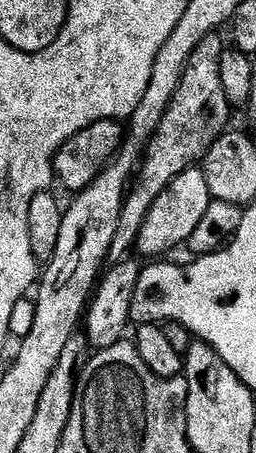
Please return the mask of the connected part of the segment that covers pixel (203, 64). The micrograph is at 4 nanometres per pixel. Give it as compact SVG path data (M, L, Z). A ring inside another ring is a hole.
M208 35L201 44L190 54L189 64L186 65L185 72L181 76L181 84L169 104L166 116L161 120L161 124L155 129L155 135L147 143L147 149L141 159L141 165L137 170L137 177L134 179L133 188L128 189L126 198L123 199L121 216L117 220L117 232L113 232L113 244L111 245L110 257L115 260L123 260L128 257L127 249L134 247L139 240L141 224L145 224L145 216L149 216L149 208L153 208L153 200L169 188L169 184L181 172L192 169L207 154L208 148L221 137L228 129L227 117L233 113L233 107L228 102L225 92L221 88L219 78L219 63L212 57L207 58L207 52L213 54L220 51L218 35Z

